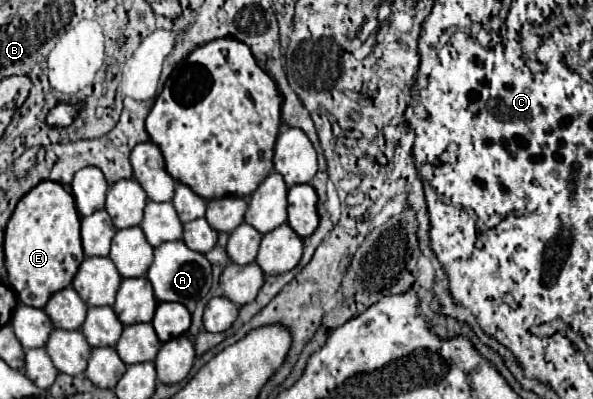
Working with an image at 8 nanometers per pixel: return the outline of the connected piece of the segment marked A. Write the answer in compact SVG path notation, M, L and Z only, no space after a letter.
M168 241L164 245L158 245L154 249L154 261L146 277L152 283L158 301L176 301L182 305L188 305L192 301L196 303L210 291L212 285L212 269L208 259L202 253L188 249L184 241Z

